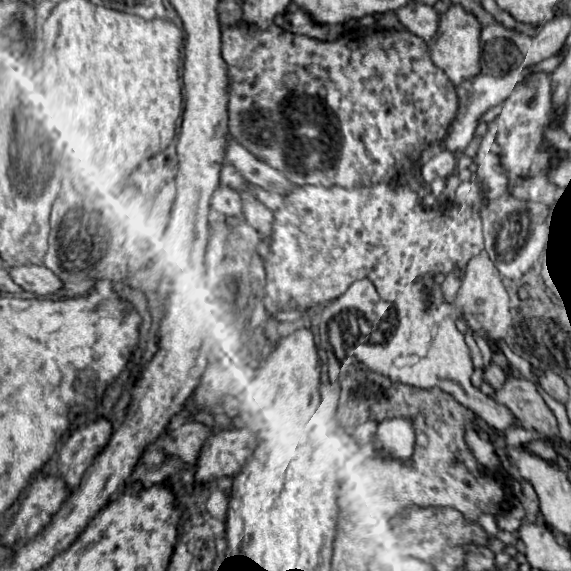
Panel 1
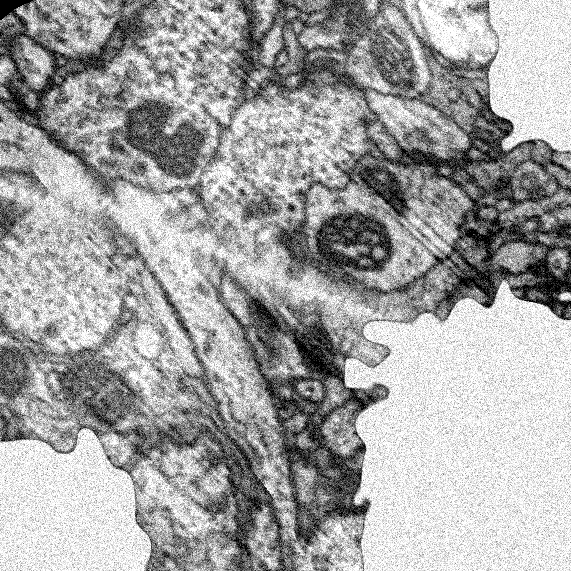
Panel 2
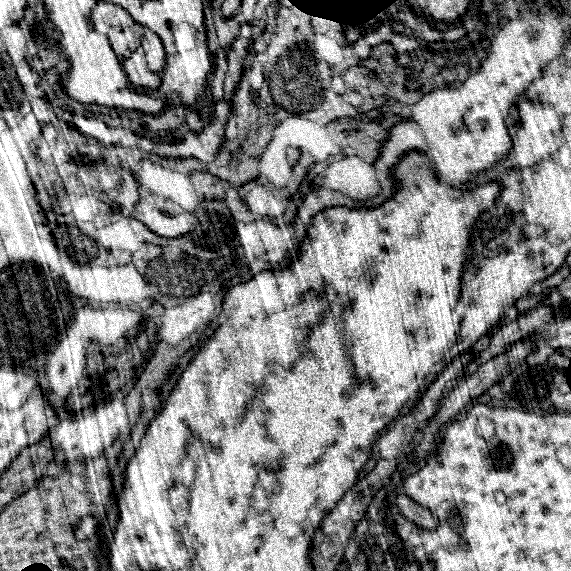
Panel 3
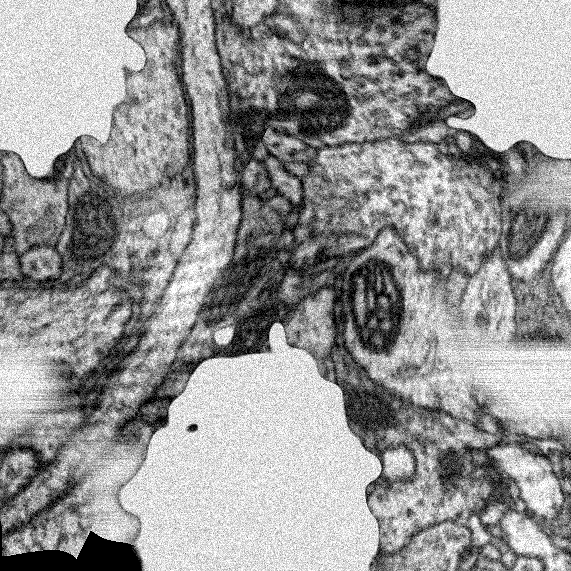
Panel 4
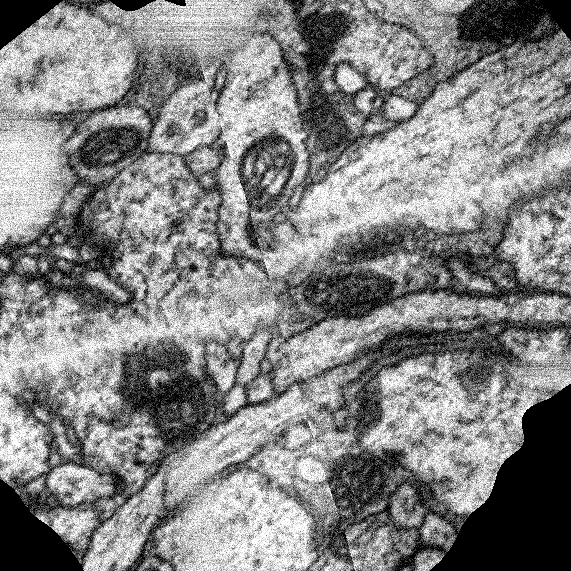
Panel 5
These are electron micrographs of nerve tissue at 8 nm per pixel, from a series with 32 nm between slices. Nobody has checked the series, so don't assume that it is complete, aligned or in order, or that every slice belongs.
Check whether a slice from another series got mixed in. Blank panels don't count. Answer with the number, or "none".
3

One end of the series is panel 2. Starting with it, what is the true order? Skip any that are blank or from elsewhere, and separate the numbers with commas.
2, 1, 4, 5

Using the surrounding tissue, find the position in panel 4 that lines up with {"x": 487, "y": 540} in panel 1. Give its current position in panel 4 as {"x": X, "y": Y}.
{"x": 473, "y": 537}

